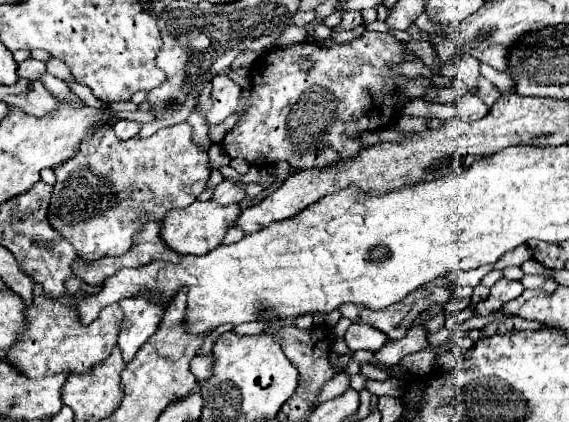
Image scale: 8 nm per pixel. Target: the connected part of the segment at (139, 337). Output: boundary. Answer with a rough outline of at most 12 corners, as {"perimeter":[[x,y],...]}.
{"perimeter":[[145,298],[119,306],[117,346],[129,364],[157,330],[163,310]]}

